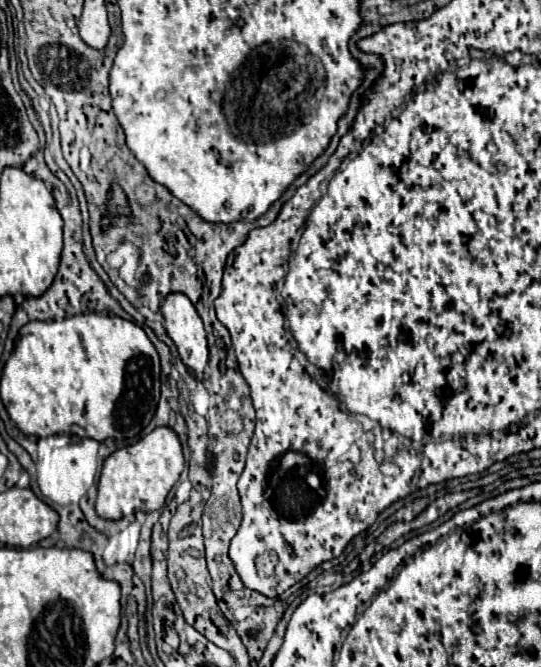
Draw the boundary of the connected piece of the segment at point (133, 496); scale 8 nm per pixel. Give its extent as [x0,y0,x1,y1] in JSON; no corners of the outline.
[97,426,183,520]

